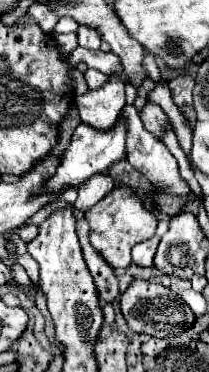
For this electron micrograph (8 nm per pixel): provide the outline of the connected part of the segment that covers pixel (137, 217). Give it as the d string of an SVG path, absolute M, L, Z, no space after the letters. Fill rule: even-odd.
M115 188L109 196L85 212L85 220L89 222L89 242L113 270L129 268L131 248L139 244L139 240L149 240L157 226L155 216L145 210L141 198L137 198L133 190L129 190L131 194L125 196L125 190L129 188Z

